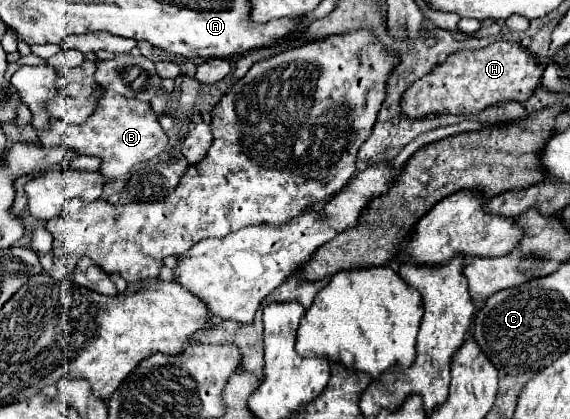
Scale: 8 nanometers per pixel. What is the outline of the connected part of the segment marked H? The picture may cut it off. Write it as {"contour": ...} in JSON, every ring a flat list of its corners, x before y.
{"contour":[[494,42,480,50,460,50,448,56,448,60,440,66,436,66,430,74,416,80,404,94,402,94,402,114,410,120,426,118,430,114,480,114,486,108,500,104,500,102,524,102,532,96,532,92,538,88,542,78,544,64,538,62,534,56,530,56,528,50,520,48,514,42]]}

